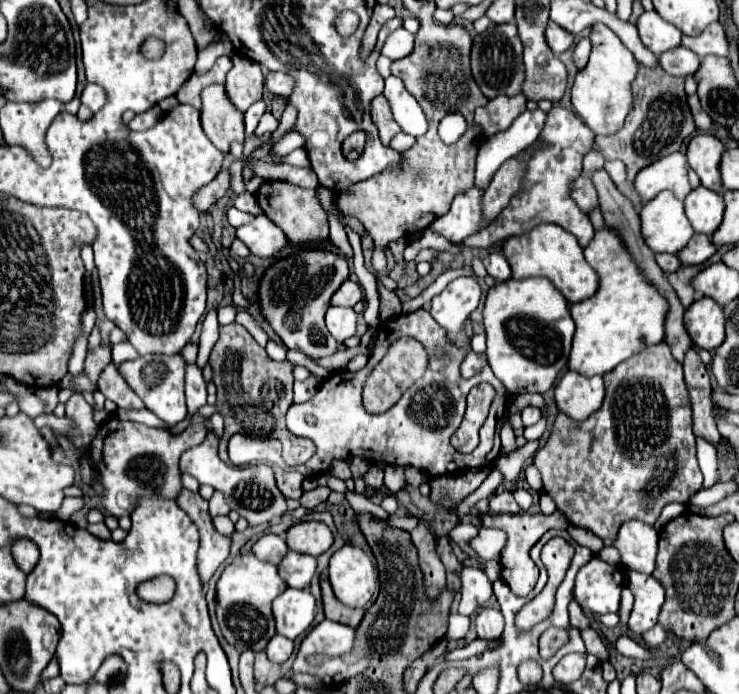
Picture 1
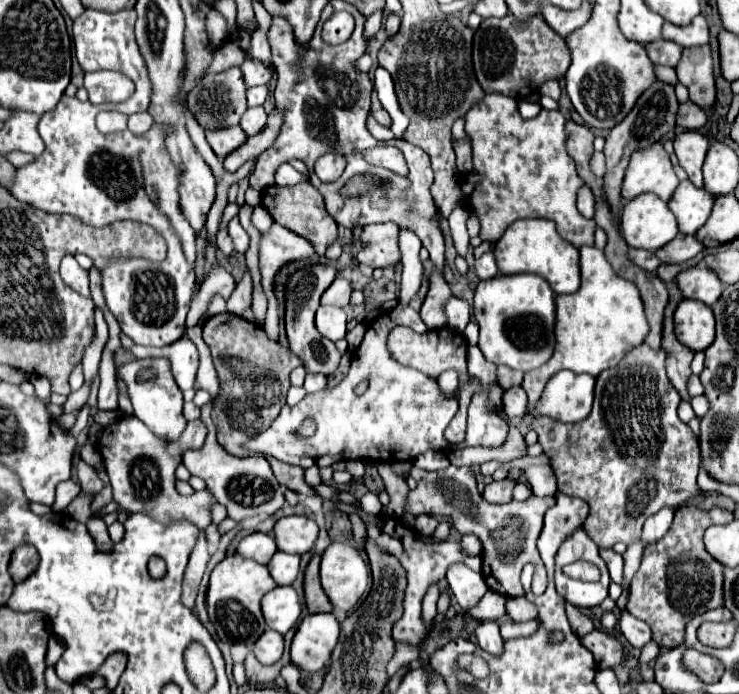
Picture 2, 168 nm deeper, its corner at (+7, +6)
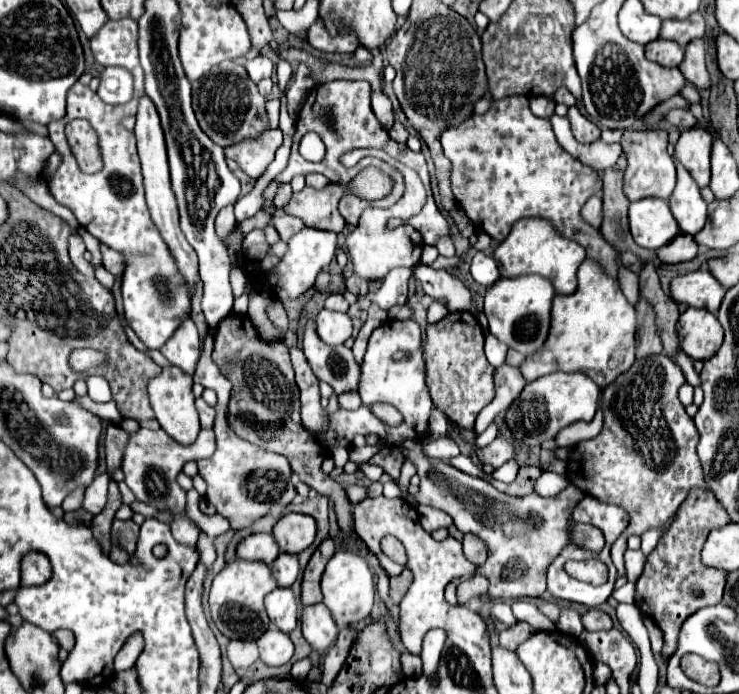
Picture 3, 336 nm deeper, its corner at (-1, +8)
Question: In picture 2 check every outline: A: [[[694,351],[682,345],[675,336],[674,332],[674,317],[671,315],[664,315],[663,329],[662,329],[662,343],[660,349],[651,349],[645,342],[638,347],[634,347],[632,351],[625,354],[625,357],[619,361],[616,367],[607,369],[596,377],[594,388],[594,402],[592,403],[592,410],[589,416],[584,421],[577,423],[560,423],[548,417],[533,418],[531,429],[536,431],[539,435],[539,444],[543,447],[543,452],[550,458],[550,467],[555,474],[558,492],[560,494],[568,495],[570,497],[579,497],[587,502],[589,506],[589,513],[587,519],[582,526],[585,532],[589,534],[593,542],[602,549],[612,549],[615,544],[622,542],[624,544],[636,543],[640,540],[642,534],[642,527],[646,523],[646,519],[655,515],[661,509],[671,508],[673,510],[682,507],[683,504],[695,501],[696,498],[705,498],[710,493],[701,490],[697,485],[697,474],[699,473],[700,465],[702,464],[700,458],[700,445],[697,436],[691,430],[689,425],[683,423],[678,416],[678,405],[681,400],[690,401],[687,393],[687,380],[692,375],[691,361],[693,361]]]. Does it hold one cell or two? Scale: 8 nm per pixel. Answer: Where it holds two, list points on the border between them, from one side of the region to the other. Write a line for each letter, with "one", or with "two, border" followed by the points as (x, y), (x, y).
A: two, border (660, 349), (665, 352), (666, 377), (682, 399)

